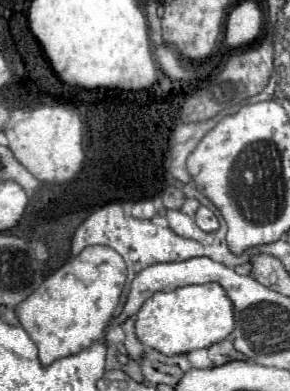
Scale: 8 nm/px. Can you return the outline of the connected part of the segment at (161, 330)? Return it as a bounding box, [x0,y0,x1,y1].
[135,285,233,355]

